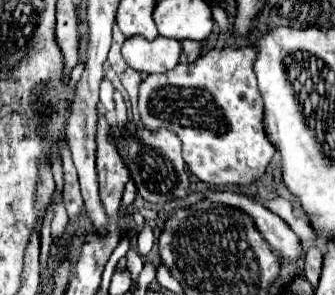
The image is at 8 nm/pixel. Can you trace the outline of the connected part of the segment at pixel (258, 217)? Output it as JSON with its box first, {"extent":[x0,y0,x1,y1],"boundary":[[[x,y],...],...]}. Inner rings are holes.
{"extent":[204,191,304,263],"boundary":[[[234,191],[206,193],[204,197],[214,203],[226,203],[230,207],[238,207],[238,209],[246,211],[256,221],[256,225],[258,225],[260,233],[264,235],[264,239],[268,241],[268,245],[274,251],[278,251],[284,261],[296,263],[298,259],[302,259],[304,249],[302,249],[300,237],[290,229],[290,225],[286,221],[282,221],[278,215],[274,215],[272,211],[262,207],[260,203],[254,203],[248,197],[234,193]]]}

